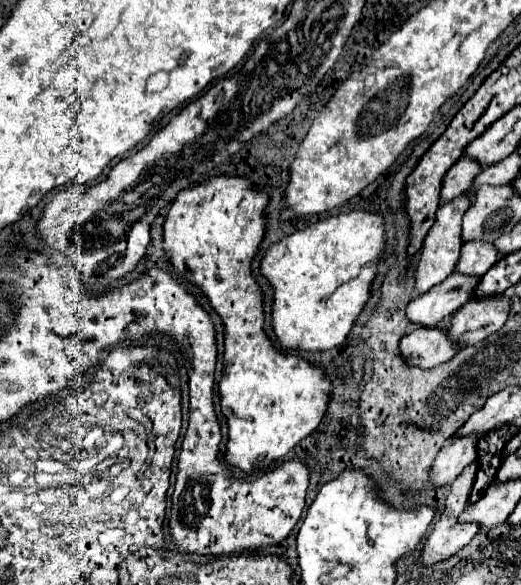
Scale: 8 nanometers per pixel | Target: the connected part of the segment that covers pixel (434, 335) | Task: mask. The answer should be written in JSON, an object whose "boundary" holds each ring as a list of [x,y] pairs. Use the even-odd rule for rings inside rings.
{"boundary":[[[415,329],[409,335],[403,335],[399,341],[401,359],[409,367],[431,369],[449,361],[457,353],[457,345],[453,345],[443,329]]]}

